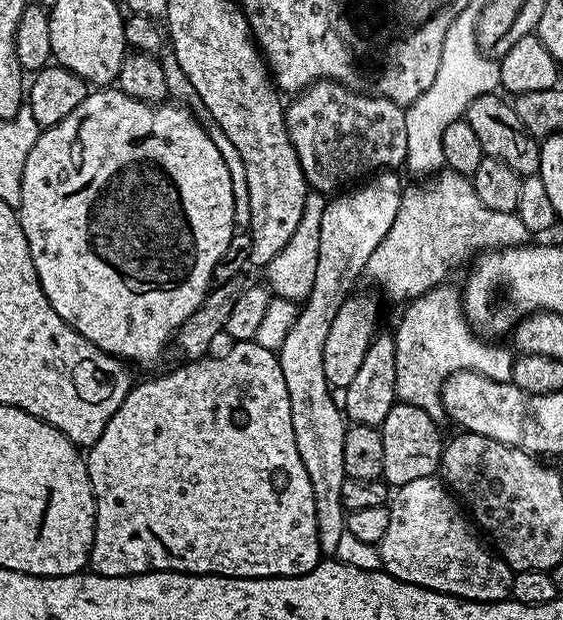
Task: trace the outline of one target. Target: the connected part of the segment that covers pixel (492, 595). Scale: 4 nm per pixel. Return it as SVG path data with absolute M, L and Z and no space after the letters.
M437 476L419 478L416 482L400 485L392 493L391 500L387 534L383 534L379 545L381 568L384 571L397 580L408 584L418 584L421 588L436 589L436 591L445 592L449 596L456 596L463 600L492 602L504 600L509 596L513 585L513 569L501 559L500 555L494 554L488 547L485 549L477 541L478 533L475 531L474 525L467 519L462 505Z

